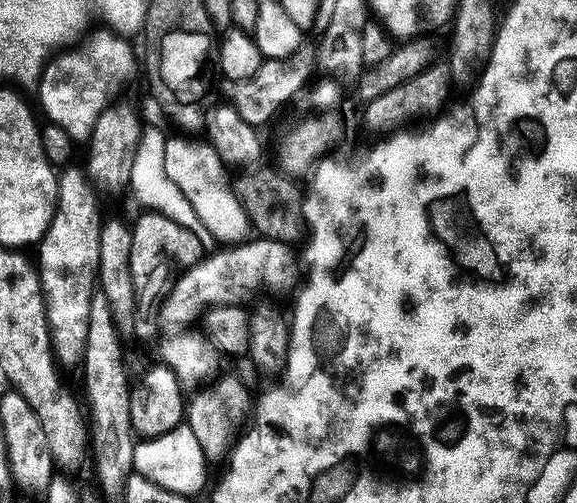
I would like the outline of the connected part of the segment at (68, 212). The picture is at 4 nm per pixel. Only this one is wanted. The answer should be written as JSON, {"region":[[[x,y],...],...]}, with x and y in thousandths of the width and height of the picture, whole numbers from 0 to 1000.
{"region":[[[116,332],[101,346],[102,398],[95,410],[95,425],[78,459],[75,477],[66,481],[68,563],[75,569],[75,604],[81,608],[81,656],[88,660],[88,700],[101,724],[130,726],[146,716],[151,698],[151,676],[156,654],[158,596],[168,581],[168,545],[172,541],[172,404],[165,396],[163,370],[151,356],[142,334]]]}

